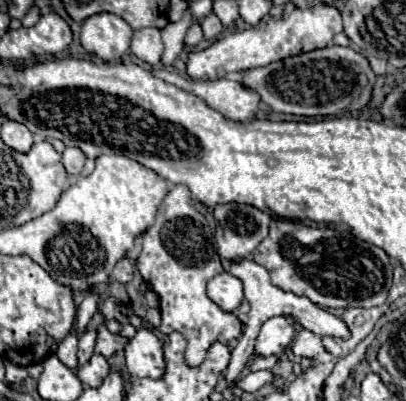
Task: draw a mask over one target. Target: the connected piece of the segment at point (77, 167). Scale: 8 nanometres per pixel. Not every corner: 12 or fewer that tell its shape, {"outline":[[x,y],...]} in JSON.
{"outline":[[79,147],[63,151],[63,167],[69,175],[79,175],[85,153]]}

